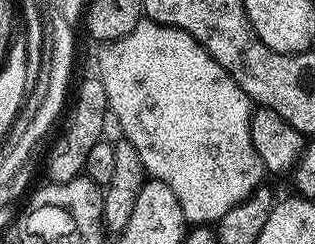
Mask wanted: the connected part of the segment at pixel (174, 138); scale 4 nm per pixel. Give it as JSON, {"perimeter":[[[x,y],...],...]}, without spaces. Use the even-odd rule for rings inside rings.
{"perimeter":[[[148,18],[139,22],[133,33],[125,36],[124,39],[117,39],[114,43],[106,44],[102,50],[103,56],[99,59],[97,75],[105,85],[107,106],[114,122],[116,119],[120,129],[123,130],[122,138],[131,143],[133,149],[137,149],[143,162],[144,172],[151,179],[160,179],[165,185],[169,185],[169,189],[173,189],[173,193],[181,205],[183,218],[188,224],[218,224],[219,219],[225,217],[225,213],[229,213],[229,209],[233,209],[233,205],[245,201],[264,182],[265,168],[261,157],[257,157],[257,149],[253,149],[253,137],[249,137],[249,125],[253,110],[249,96],[239,88],[237,81],[233,81],[233,77],[229,77],[229,73],[225,69],[221,69],[221,65],[217,65],[217,61],[213,61],[211,54],[192,35],[176,27],[167,27],[163,23],[155,23]]]}

